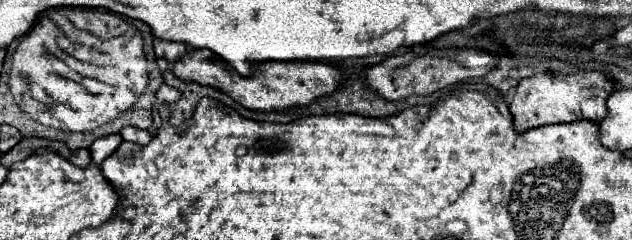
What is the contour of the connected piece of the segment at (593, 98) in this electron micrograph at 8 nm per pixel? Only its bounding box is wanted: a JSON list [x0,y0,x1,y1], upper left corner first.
[509,70,615,132]

